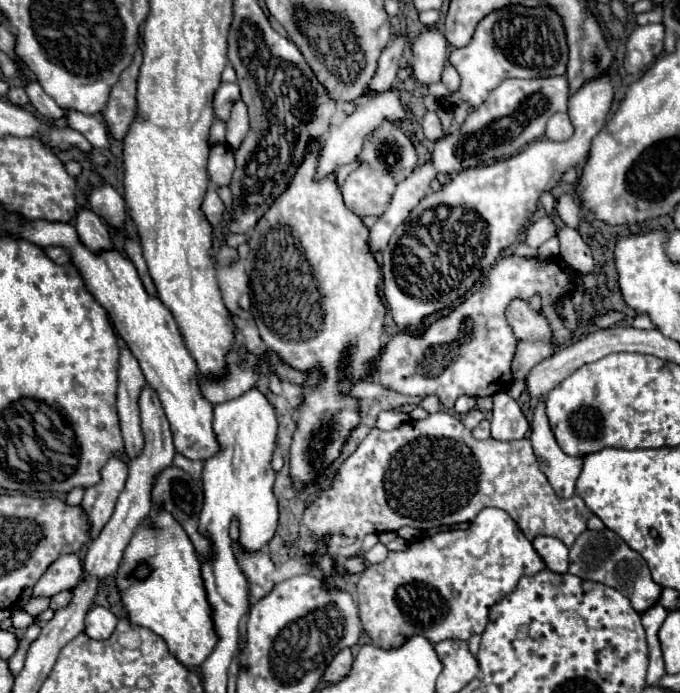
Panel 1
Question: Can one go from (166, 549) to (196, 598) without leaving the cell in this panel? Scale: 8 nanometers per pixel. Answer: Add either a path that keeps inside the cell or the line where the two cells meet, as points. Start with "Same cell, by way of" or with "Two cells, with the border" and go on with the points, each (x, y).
Same cell, by way of (182, 574)

